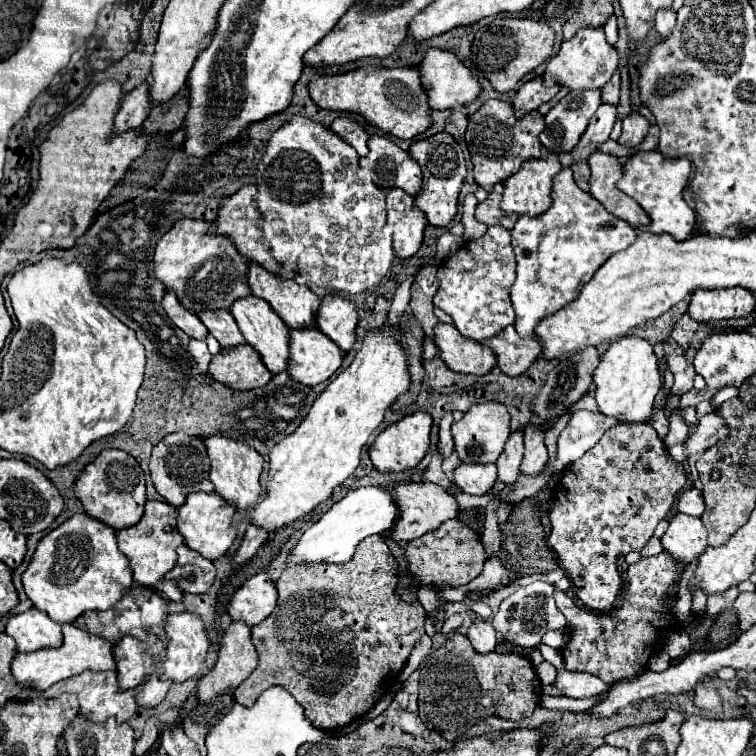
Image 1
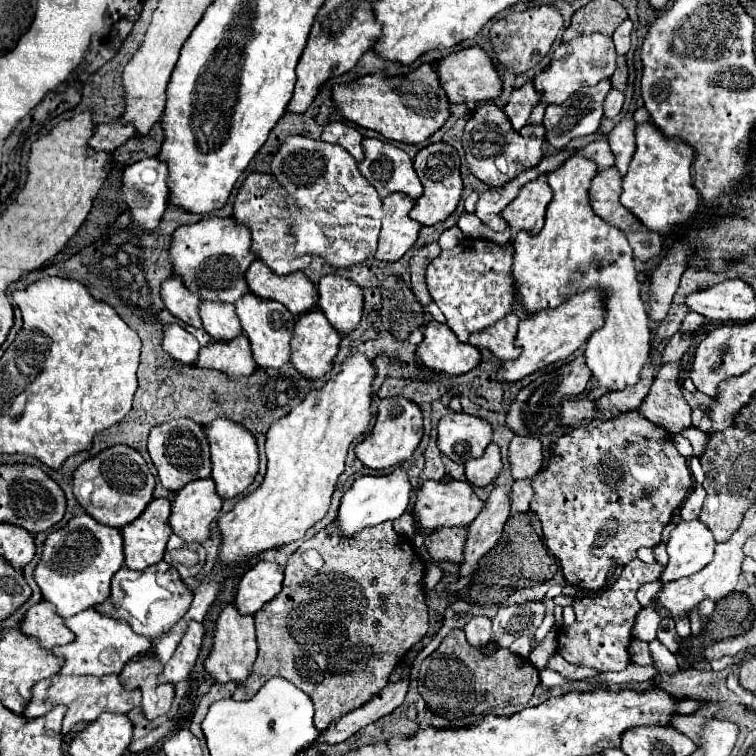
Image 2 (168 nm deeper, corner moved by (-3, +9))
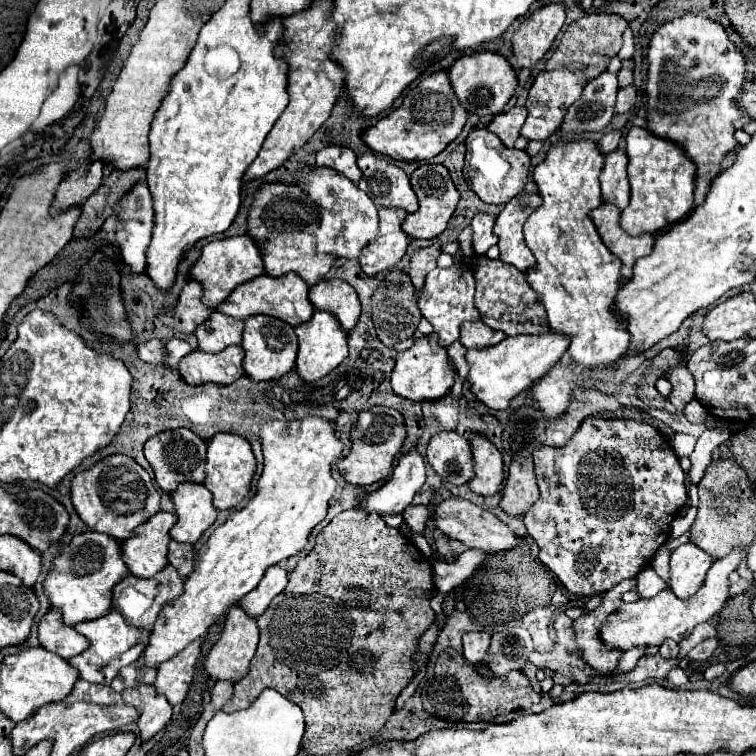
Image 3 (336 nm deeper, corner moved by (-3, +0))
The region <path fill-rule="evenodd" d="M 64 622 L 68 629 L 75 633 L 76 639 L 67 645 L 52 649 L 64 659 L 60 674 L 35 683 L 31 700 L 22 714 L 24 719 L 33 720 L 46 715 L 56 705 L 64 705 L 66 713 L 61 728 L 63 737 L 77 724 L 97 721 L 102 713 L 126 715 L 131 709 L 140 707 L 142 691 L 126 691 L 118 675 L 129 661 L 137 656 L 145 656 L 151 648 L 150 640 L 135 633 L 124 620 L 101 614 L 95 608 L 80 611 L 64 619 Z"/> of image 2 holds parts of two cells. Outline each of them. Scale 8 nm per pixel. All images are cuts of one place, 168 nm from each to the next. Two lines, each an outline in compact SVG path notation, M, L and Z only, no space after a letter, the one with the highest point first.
M95 608L80 611L64 619L68 629L75 633L76 639L67 645L52 649L56 655L63 656L64 664L60 674L73 676L119 675L129 661L150 652L151 642L144 635L135 633L124 620L99 613Z
M52 675L42 681L35 683L32 690L32 697L25 711L23 718L33 720L42 717L52 711L56 705L64 705L66 713L62 721L62 736L68 735L77 724L89 724L97 721L102 713L118 713L126 715L131 709L140 707L142 691L126 691L121 685L118 675L108 676L73 676L73 675Z

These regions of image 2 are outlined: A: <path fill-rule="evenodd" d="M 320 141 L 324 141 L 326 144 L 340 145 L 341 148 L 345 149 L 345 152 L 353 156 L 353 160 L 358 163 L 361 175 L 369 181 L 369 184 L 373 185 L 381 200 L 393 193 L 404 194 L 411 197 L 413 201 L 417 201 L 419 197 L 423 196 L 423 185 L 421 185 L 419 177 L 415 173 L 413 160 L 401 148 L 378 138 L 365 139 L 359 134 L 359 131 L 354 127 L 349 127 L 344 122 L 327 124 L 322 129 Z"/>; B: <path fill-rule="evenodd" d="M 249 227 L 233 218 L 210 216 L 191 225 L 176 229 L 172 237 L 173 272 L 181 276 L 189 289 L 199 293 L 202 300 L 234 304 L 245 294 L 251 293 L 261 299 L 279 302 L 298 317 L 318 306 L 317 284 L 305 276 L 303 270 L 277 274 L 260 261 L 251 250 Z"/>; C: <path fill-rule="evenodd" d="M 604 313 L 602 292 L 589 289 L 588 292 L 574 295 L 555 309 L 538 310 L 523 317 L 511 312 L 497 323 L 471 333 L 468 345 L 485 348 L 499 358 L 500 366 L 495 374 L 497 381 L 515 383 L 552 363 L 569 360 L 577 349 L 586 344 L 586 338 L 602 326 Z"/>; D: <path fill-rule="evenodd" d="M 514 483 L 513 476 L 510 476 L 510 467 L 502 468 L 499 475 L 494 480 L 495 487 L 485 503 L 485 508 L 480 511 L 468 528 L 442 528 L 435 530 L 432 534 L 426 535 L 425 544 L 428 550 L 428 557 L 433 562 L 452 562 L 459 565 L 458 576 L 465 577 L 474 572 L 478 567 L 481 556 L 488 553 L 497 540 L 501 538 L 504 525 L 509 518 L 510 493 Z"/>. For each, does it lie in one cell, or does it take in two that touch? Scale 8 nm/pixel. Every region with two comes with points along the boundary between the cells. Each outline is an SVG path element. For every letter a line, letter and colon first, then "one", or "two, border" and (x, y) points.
A: two, border (363, 138), (360, 142), (363, 157), (358, 164)
B: two, border (256, 259), (244, 273), (248, 292)
C: two, border (521, 317), (513, 337), (513, 342), (520, 350), (512, 359), (500, 361)
D: two, border (468, 528), (466, 541), (463, 546), (463, 557), (459, 565)

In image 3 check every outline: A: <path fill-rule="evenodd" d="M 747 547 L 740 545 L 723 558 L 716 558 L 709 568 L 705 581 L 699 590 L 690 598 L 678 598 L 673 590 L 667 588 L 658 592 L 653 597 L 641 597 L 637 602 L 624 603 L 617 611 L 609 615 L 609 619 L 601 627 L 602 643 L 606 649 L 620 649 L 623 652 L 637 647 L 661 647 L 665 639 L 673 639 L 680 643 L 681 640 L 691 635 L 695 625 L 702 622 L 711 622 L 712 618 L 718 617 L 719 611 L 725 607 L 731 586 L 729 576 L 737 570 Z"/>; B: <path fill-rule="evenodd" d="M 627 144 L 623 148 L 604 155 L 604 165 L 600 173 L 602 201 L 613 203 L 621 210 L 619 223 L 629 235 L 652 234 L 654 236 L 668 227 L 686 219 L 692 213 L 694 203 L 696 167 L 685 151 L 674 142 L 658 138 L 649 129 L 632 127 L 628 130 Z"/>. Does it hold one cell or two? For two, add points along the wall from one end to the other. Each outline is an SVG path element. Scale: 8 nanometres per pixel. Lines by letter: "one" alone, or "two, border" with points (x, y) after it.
A: one
B: two, border (624, 148), (628, 157), (629, 200), (622, 211)

